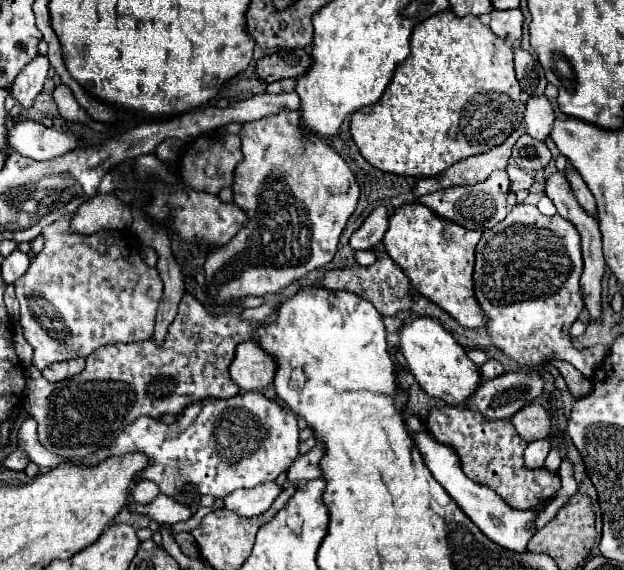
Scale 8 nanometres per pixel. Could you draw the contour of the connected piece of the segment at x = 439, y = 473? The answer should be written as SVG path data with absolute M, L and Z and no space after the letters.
M418 432L414 436L414 442L418 442L418 448L422 450L424 462L428 466L428 470L432 472L432 476L444 486L444 490L454 498L454 502L472 518L472 522L498 546L512 550L512 552L526 552L528 542L532 540L532 536L536 534L536 518L538 514L544 510L546 502L540 502L538 506L530 508L530 510L514 510L510 506L506 506L502 502L502 498L498 498L498 494L494 494L494 490L478 486L476 482L472 482L470 478L466 478L466 474L460 468L458 462L458 454L454 454L454 448L440 444L438 440L434 440L428 432Z

